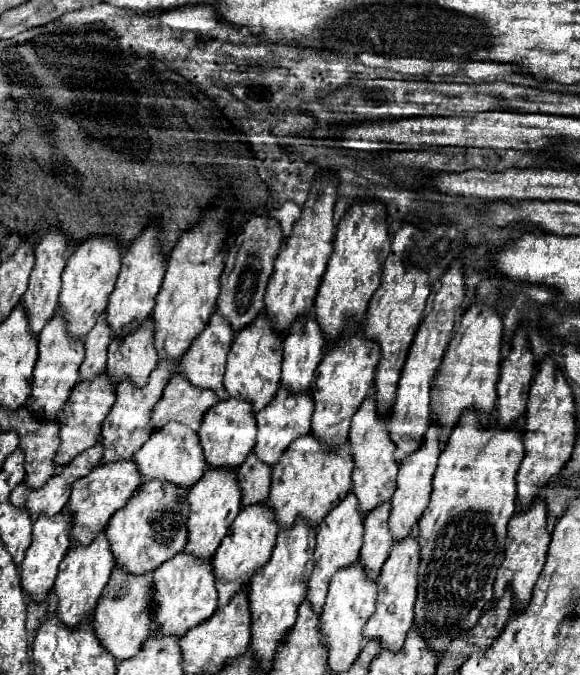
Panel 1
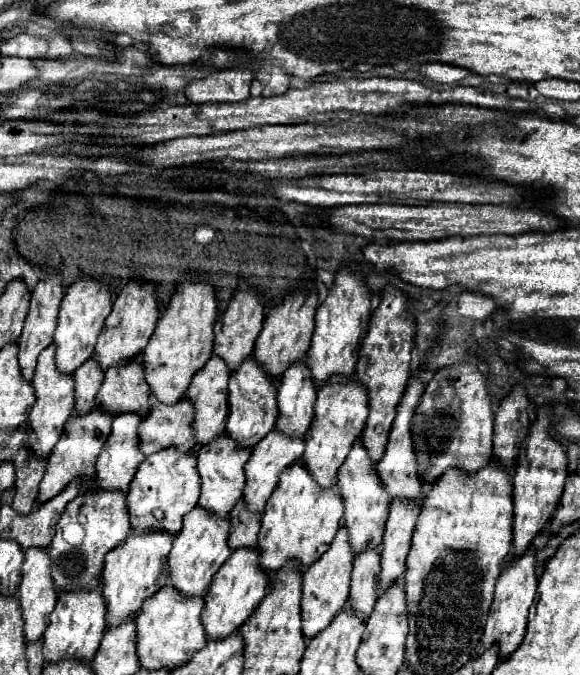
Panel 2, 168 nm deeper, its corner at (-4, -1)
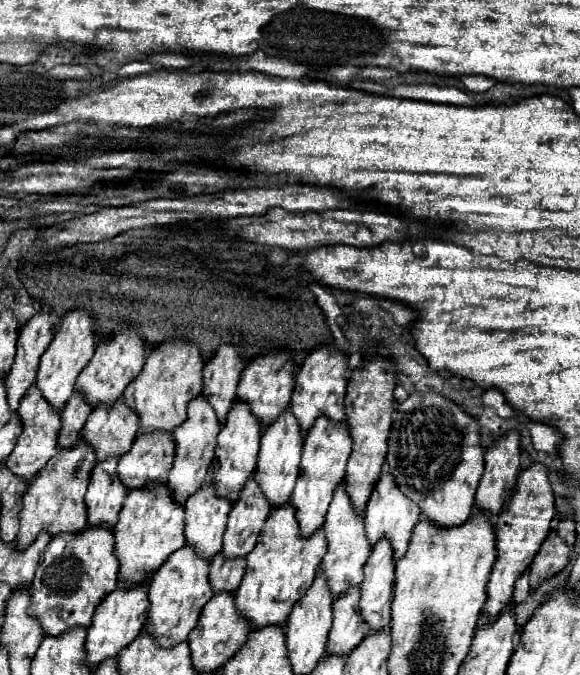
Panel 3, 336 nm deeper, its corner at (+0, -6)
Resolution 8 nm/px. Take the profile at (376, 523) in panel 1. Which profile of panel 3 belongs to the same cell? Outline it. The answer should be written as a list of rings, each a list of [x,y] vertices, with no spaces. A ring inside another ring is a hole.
[[[358,586],[348,590],[348,596],[340,596],[334,600],[334,624],[328,636],[326,644],[326,656],[330,654],[340,654],[348,656],[368,634],[368,626],[360,616],[358,610],[358,600],[360,600],[360,590]]]

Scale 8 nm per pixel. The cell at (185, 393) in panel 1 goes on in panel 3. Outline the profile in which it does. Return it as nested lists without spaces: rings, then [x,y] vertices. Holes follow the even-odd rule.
[[[168,432],[142,434],[132,444],[132,450],[120,456],[116,472],[130,490],[144,484],[164,484],[174,462],[174,442]]]

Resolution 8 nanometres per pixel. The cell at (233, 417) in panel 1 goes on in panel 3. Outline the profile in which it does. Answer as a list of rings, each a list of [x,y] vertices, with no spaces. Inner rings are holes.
[[[206,482],[186,502],[184,536],[186,544],[200,554],[200,558],[212,560],[222,550],[222,534],[226,530],[228,512],[232,504],[214,494],[214,486]]]

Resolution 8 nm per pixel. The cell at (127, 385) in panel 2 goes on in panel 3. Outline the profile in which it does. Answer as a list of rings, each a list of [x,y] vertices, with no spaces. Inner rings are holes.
[[[118,402],[112,408],[100,406],[92,410],[88,422],[82,428],[82,438],[96,452],[96,460],[108,460],[108,456],[126,454],[140,430],[136,412]]]

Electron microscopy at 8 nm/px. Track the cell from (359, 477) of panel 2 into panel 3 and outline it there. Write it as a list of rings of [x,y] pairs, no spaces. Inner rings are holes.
[[[344,482],[334,492],[334,500],[328,508],[326,522],[324,522],[324,534],[326,534],[328,550],[320,562],[320,568],[324,572],[324,578],[326,578],[326,584],[332,592],[332,596],[340,598],[340,594],[346,594],[348,588],[358,586],[362,582],[364,564],[368,560],[368,554],[372,552],[370,542],[368,542],[366,532],[364,532],[364,518],[354,512],[352,502],[344,490]]]

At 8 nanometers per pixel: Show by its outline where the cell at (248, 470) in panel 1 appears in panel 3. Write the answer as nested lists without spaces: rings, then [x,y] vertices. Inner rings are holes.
[[[216,554],[210,564],[208,580],[212,584],[212,592],[236,592],[244,576],[244,558],[226,560],[222,554]]]

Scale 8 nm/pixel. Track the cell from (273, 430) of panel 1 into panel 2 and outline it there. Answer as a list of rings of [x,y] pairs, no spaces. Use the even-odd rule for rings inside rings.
[[[272,429],[264,439],[260,439],[260,443],[256,443],[252,447],[252,457],[246,463],[244,471],[246,471],[246,487],[244,487],[244,499],[248,503],[248,507],[252,507],[252,511],[264,511],[264,505],[268,501],[268,495],[274,491],[276,483],[278,483],[278,475],[284,467],[288,467],[292,461],[300,459],[302,453],[306,449],[306,441],[304,437],[284,437],[278,429]]]

